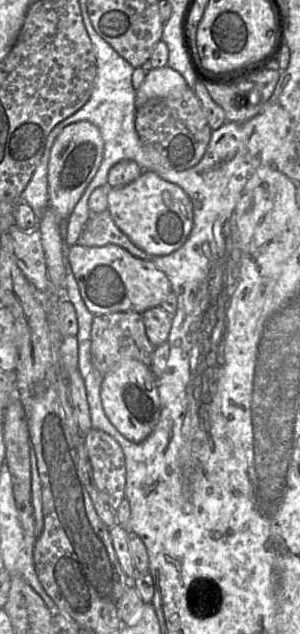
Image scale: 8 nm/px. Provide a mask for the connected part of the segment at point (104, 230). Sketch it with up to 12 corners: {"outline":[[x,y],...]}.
{"outline":[[108,209],[91,214],[77,244],[118,245],[133,256],[154,256],[136,246]]}

